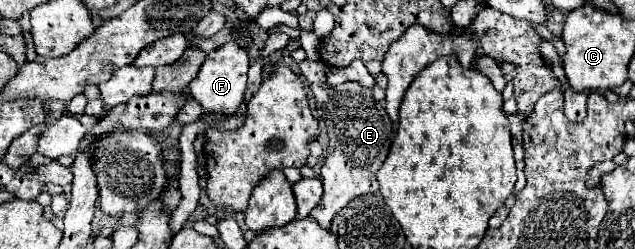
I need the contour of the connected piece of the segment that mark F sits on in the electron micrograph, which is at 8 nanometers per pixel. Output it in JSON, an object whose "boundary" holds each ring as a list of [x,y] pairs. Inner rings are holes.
{"boundary":[[[228,42],[228,44],[224,44],[224,46],[216,48],[216,50],[212,50],[206,56],[206,60],[204,60],[198,76],[188,86],[190,96],[196,98],[196,100],[200,100],[204,112],[232,114],[232,112],[238,110],[238,106],[244,100],[248,68],[250,68],[250,62],[248,62],[246,50],[240,44],[236,44],[236,42]]]}

